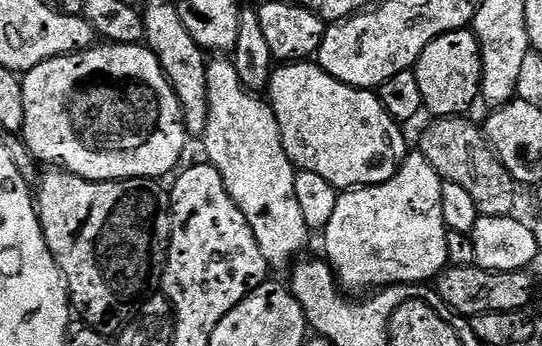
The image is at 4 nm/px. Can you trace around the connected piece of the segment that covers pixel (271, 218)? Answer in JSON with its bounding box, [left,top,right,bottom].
[200,60,312,270]

